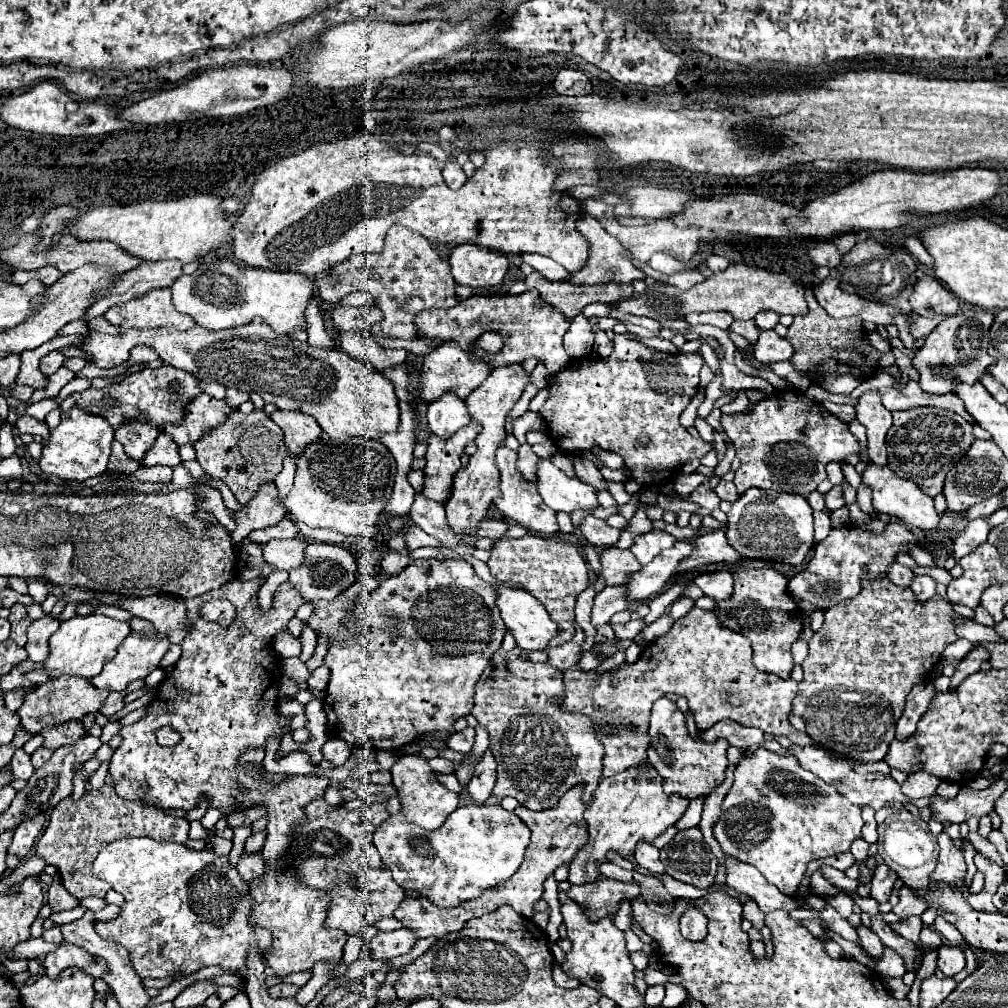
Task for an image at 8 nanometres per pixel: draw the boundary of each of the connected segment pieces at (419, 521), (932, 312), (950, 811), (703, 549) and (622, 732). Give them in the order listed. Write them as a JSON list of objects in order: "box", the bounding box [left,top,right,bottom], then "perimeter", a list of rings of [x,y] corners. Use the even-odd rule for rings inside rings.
[{"box":[409,492,473,556],"perimeter":[[[417,492],[409,518],[423,531],[427,532],[427,534],[435,536],[437,540],[441,540],[445,548],[455,550],[457,554],[467,554],[467,556],[471,556],[473,546],[457,544],[457,536],[445,526],[443,512],[445,512],[445,510],[443,510],[443,504],[427,499],[421,492]]]},{"box":[909,276,959,318],"perimeter":[[[921,276],[909,302],[913,312],[925,318],[935,318],[939,314],[949,316],[959,310],[959,300],[941,282],[937,282],[935,276]]]},{"box":[929,780,1007,824],"perimeter":[[[995,780],[985,790],[973,790],[973,788],[961,788],[955,798],[943,798],[939,794],[929,796],[931,804],[931,816],[939,822],[955,822],[961,824],[969,820],[971,816],[981,818],[983,814],[993,812],[993,802],[1003,794],[1007,788],[1005,780]]]},{"box":[679,530,741,572],"perimeter":[[[713,530],[709,534],[703,534],[703,536],[697,536],[697,550],[685,558],[681,564],[679,564],[679,572],[689,572],[697,566],[703,566],[703,564],[715,564],[715,562],[725,562],[725,564],[733,564],[741,558],[741,554],[729,546],[727,542],[727,536],[723,530]]]},{"box":[563,608,813,776],"perimeter":[[[693,608],[679,618],[667,634],[645,646],[635,664],[621,664],[617,674],[597,674],[595,670],[583,672],[579,664],[575,664],[563,678],[563,708],[591,716],[597,738],[605,746],[603,776],[613,776],[619,774],[619,770],[623,772],[647,762],[649,712],[653,702],[665,696],[665,692],[687,698],[697,728],[701,730],[711,728],[723,718],[731,718],[743,726],[755,726],[775,736],[787,736],[799,746],[813,742],[807,732],[795,730],[789,722],[797,682],[755,670],[751,664],[751,642],[741,634],[721,628],[713,610]],[[733,696],[739,698],[737,704],[733,704]],[[631,724],[635,730],[629,728]]]}]

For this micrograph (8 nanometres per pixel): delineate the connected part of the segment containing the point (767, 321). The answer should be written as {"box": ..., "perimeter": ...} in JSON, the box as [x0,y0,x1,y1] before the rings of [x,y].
{"box":[755,310,779,330],"perimeter":[[[763,310],[755,316],[755,324],[759,330],[771,330],[779,322],[779,314],[771,314],[769,310]]]}

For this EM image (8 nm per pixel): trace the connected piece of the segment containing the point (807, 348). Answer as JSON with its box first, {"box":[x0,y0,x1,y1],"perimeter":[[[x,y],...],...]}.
{"box":[786,288,881,378],"perimeter":[[[806,288],[805,299],[808,303],[808,313],[805,316],[794,317],[788,328],[786,338],[793,348],[795,356],[791,364],[807,374],[845,374],[851,372],[857,378],[865,378],[875,372],[877,360],[881,354],[869,344],[867,332],[863,330],[863,320],[849,316],[849,318],[830,317],[817,302],[811,288]]]}

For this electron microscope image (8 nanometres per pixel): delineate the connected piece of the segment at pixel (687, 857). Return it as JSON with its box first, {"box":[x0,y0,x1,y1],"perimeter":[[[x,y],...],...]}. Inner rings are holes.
{"box":[661,828,717,888],"perimeter":[[[699,828],[679,830],[661,848],[661,862],[669,876],[697,888],[709,888],[717,874],[717,858]]]}

